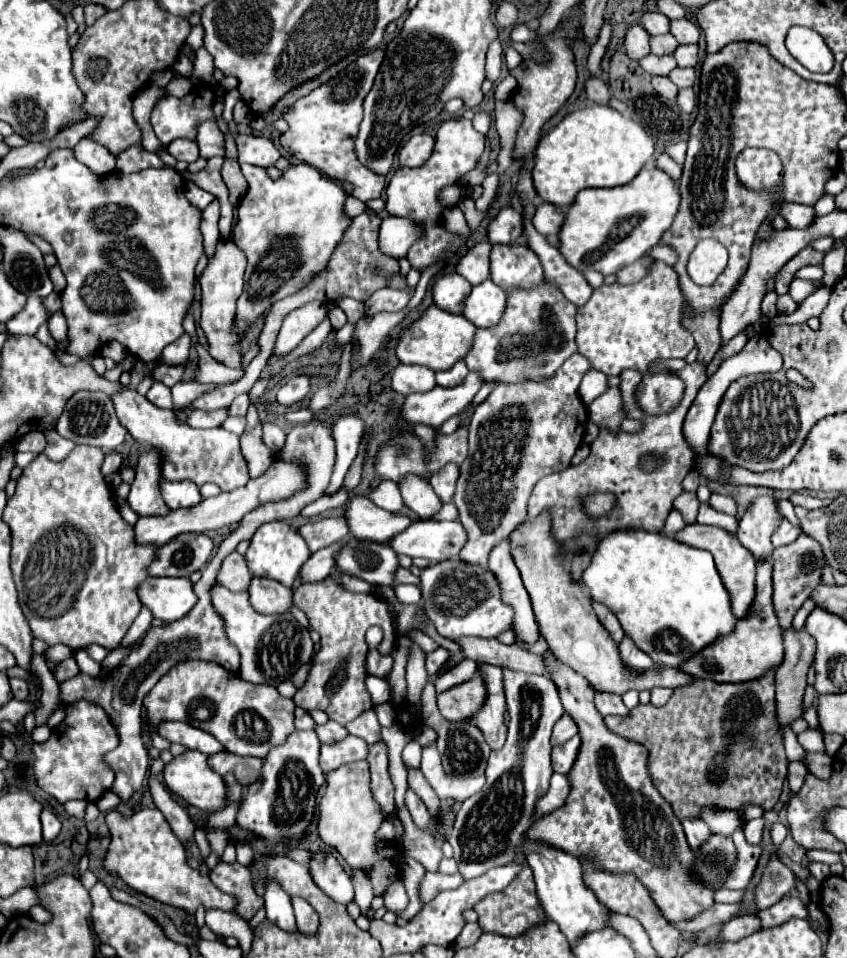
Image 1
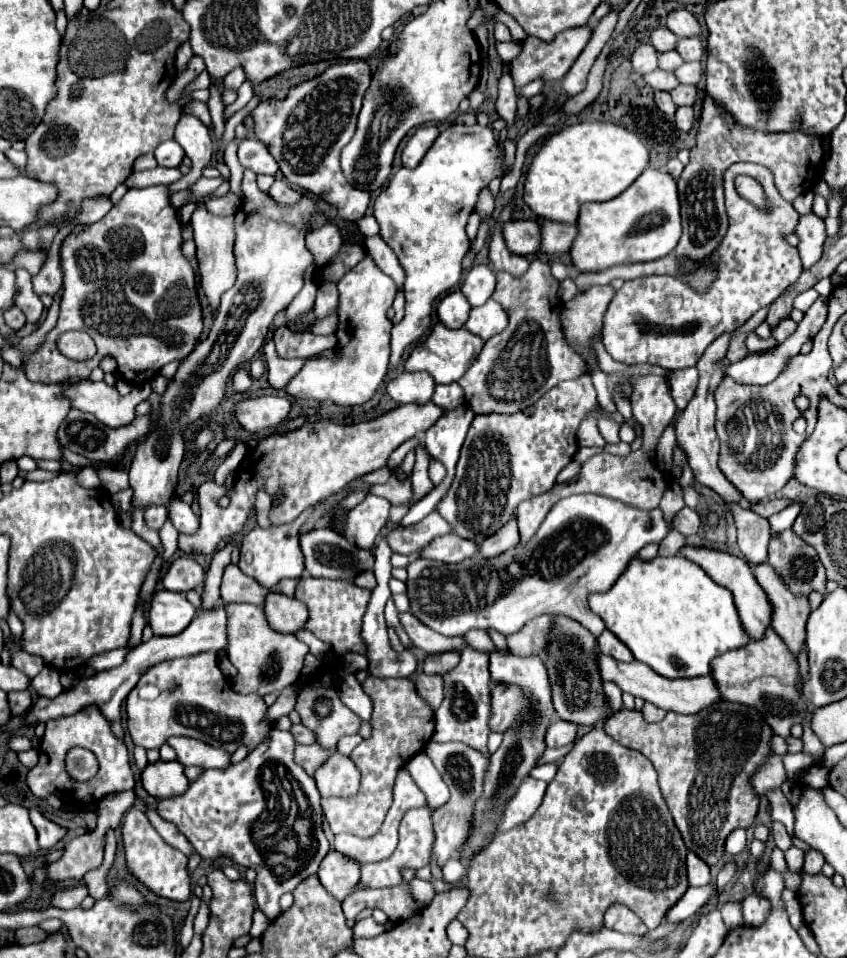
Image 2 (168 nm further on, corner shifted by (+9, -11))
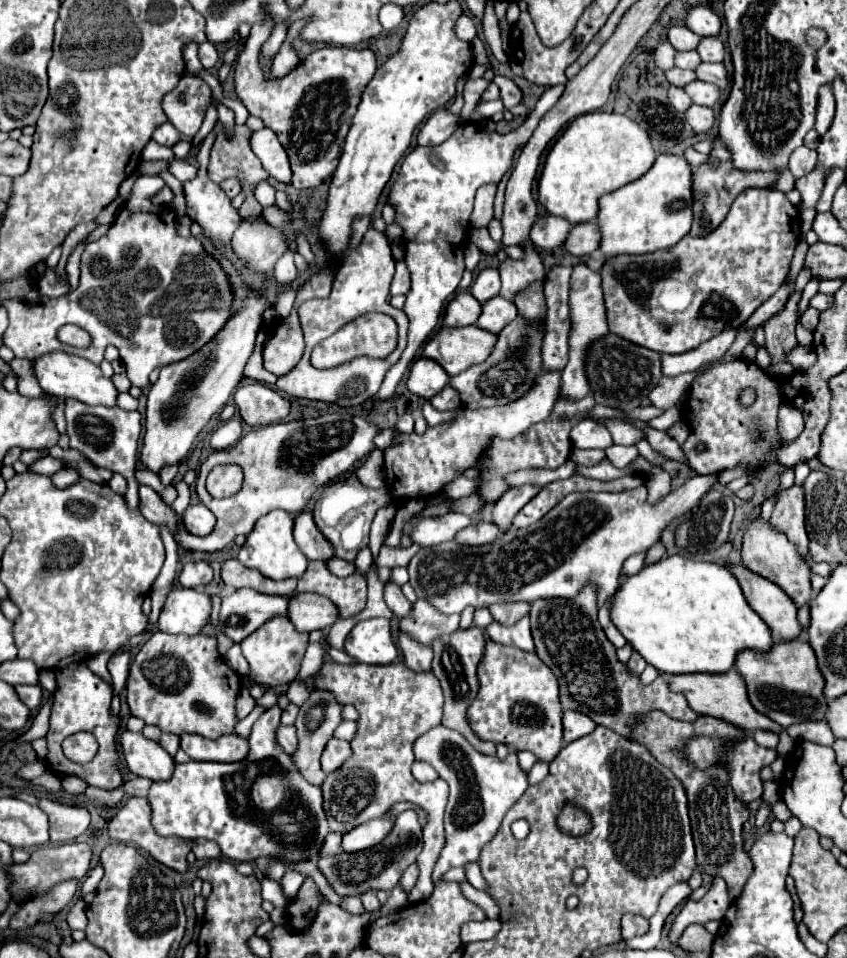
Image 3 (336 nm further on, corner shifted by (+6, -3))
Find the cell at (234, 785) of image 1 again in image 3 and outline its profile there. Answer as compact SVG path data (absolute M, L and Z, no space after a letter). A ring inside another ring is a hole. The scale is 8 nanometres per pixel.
M255 708L247 718L243 718L243 720L239 720L239 722L237 722L235 732L237 732L237 734L241 734L243 738L247 738L247 736L251 734L251 726L255 724L255 720L257 720L263 712L265 712L265 708Z

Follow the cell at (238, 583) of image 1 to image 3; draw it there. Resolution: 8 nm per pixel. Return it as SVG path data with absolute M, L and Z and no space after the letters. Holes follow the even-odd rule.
M227 560L223 564L221 570L221 578L227 586L233 588L253 588L259 590L263 594L279 594L279 596L289 596L295 592L297 588L297 580L289 578L289 580L269 580L263 574L259 574L259 570L247 568L243 566L239 560Z

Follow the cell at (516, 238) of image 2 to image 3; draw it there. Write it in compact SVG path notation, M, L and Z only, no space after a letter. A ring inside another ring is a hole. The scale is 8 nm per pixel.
M541 216L531 228L531 240L541 250L553 250L563 246L567 234L571 232L571 224L559 216Z

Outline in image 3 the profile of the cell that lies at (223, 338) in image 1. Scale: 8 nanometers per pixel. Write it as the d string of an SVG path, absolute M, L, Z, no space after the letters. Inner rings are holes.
M205 140L201 150L199 150L197 176L183 184L183 192L185 192L185 200L187 200L187 216L191 220L195 220L207 236L219 236L223 240L229 240L233 236L233 232L237 230L241 218L239 218L237 210L231 206L231 200L221 190L221 186L209 180L209 176L207 176L207 152L209 152L209 140Z

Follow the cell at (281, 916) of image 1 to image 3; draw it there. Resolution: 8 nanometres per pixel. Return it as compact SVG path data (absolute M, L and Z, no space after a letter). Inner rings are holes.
M275 704L267 708L253 726L249 736L251 750L245 760L235 764L219 762L185 762L175 764L175 770L167 782L153 782L147 794L151 806L151 824L159 836L177 836L185 840L207 838L219 844L221 852L235 862L249 862L257 856L279 856L289 868L291 862L317 860L319 848L329 834L329 826L323 812L321 788L309 784L293 766L289 754L285 754L277 740L275 728L279 726L281 708Z

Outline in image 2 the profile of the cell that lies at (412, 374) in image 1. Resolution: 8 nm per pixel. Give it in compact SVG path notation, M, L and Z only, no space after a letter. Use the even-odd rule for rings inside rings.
M402 372L394 380L388 382L386 390L390 398L398 404L424 404L432 398L434 394L434 380L426 372Z

